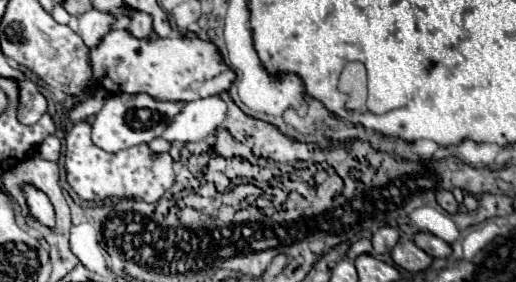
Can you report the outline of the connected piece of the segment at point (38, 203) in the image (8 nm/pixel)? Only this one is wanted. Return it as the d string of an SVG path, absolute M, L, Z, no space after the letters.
M25 187L25 195L27 195L31 215L35 215L43 225L53 227L55 225L55 211L53 211L49 199L45 197L45 193L41 193L33 187Z

